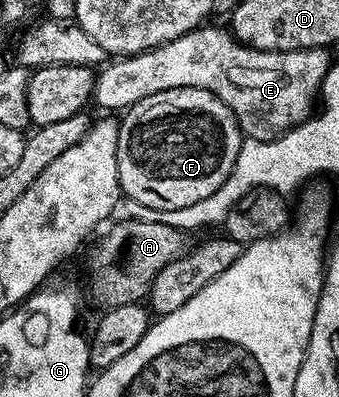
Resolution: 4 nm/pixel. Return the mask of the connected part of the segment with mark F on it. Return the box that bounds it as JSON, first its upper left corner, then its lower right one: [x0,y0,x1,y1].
[117,88,243,210]

